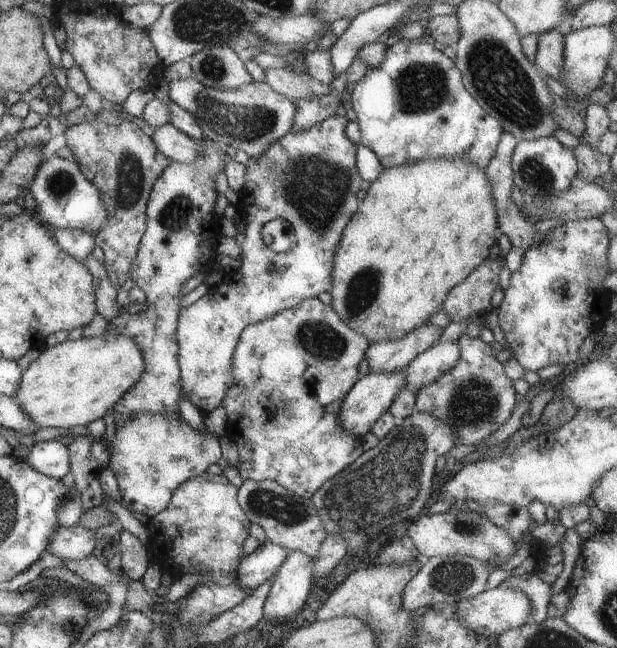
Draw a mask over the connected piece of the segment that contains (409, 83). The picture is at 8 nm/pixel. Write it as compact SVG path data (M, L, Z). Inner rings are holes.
M399 39L396 44L389 46L380 66L369 68L367 73L364 75L364 78L354 85L351 102L353 104L353 110L356 112L356 120L361 132L361 140L359 144L370 148L370 150L376 154L379 163L384 169L390 169L391 167L398 165L417 163L423 159L435 158L466 161L475 164L480 169L485 169L486 166L488 166L488 163L492 160L492 157L495 155L496 147L498 146L499 140L501 139L504 131L500 122L495 118L492 118L492 115L489 115L480 106L480 103L476 102L475 97L466 90L466 87L462 82L461 72L458 70L456 63L446 57L442 51L439 51L434 43L427 40Z

